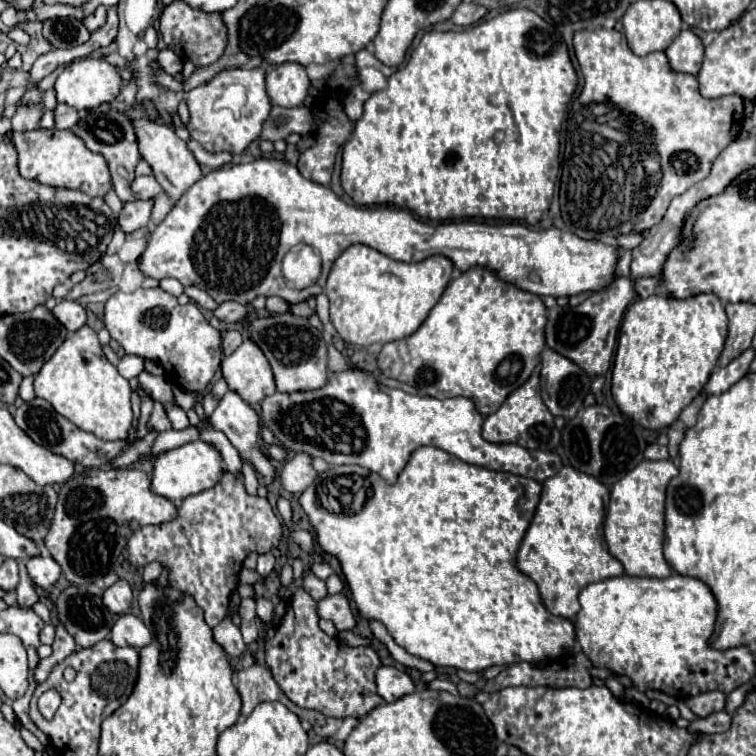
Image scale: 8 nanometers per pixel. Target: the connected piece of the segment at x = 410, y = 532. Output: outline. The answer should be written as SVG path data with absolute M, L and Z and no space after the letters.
M423 445L411 453L409 463L401 471L395 485L387 485L387 481L383 481L379 475L375 475L359 465L329 467L327 471L319 473L317 479L301 493L299 505L305 511L305 515L309 517L311 527L315 529L315 539L317 539L319 547L325 553L339 559L341 571L343 571L345 581L351 589L351 595L353 595L353 601L357 605L361 619L381 621L385 625L387 633L395 639L395 643L399 647L403 647L409 655L415 655L419 659L433 663L435 667L481 671L491 665L511 665L511 663L521 663L521 661L533 663L533 661L541 661L543 657L555 657L555 655L561 655L565 649L569 649L575 643L573 623L569 619L551 615L541 603L537 585L515 567L515 555L517 555L519 543L521 543L531 519L533 519L533 513L539 503L539 495L541 495L541 483L535 479L469 465L469 463L457 459L455 455L449 455L437 447Z

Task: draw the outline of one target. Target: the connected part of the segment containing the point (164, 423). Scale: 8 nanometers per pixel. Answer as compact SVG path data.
M155 401L155 407L153 407L153 413L151 413L151 419L149 419L149 429L157 429L157 431L169 431L171 429L171 421L163 409L163 405L159 401Z

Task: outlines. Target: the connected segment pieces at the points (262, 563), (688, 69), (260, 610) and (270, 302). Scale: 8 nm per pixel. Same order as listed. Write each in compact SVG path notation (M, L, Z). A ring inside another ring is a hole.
M271 552L262 554L258 558L256 570L262 577L266 577L274 570L275 562L276 558Z
M687 29L677 35L677 39L667 47L665 55L673 71L697 75L703 61L703 43L691 29Z
M259 597L257 599L257 617L263 623L267 623L273 617L273 603L271 603L271 599L267 599L267 597Z
M269 297L267 299L267 311L271 311L271 313L285 313L285 311L289 311L289 303L283 301L281 297Z

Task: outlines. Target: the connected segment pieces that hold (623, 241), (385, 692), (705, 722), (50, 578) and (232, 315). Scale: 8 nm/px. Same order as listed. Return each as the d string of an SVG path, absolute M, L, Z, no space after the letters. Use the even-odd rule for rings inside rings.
M629 233L629 235L619 235L617 237L617 249L625 251L625 249L635 249L641 243L643 235L641 233Z
M379 667L377 671L377 693L385 699L385 701L397 701L399 697L413 693L415 691L415 683L411 679L411 675L403 669L397 667Z
M717 711L717 713L711 713L707 717L699 717L699 719L691 721L689 731L695 735L699 735L699 733L701 735L713 735L713 733L727 731L729 723L731 723L731 715L725 711Z
M39 555L39 557L33 557L27 561L27 571L29 571L29 577L31 581L37 585L37 587L51 587L55 585L55 581L59 579L61 575L61 569L59 569L59 563L49 557L49 555Z
M223 301L215 311L213 315L219 319L219 321L225 321L225 323L237 323L241 321L245 315L247 315L247 309L241 305L241 303L235 303L235 301Z

